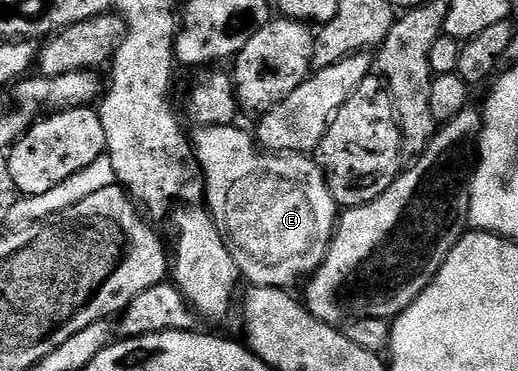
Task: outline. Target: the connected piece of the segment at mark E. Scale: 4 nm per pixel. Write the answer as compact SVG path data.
M240 126L231 127L197 127L194 135L191 135L191 151L195 156L196 166L199 168L205 180L205 203L213 222L217 224L221 234L225 236L228 246L235 252L237 269L250 284L259 287L283 287L292 288L292 283L300 284L306 277L312 276L313 272L319 270L329 252L329 246L333 243L333 236L339 222L339 208L329 188L329 182L325 179L325 172L321 170L316 162L313 163L308 154L305 153L270 153L262 149L256 138L245 131L240 131Z

